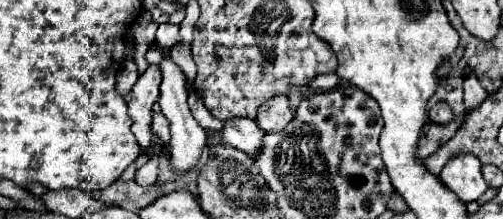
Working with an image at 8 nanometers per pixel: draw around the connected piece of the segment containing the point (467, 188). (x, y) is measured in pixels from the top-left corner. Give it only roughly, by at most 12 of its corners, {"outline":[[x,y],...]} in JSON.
{"outline":[[453,155],[439,177],[465,203],[487,189],[481,161]]}

